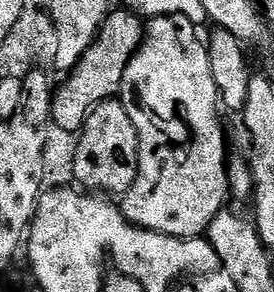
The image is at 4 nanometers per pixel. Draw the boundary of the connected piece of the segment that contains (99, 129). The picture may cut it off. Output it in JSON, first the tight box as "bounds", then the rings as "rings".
{"bounds":[74,100,140,196],"rings":[[[118,100],[99,102],[88,113],[88,119],[78,132],[78,139],[77,155],[74,156],[75,181],[88,192],[103,192],[108,196],[127,194],[138,176],[140,141],[123,104]]]}

